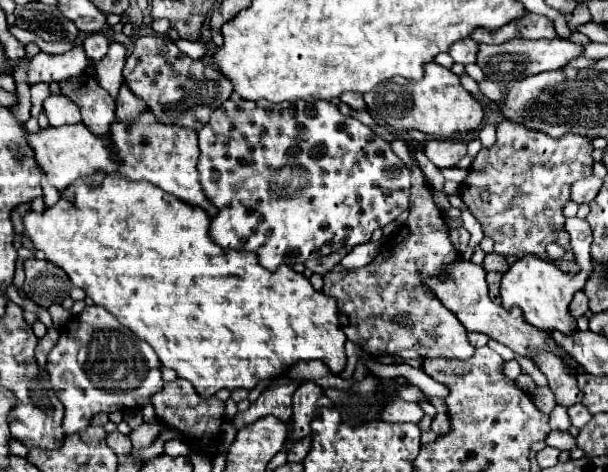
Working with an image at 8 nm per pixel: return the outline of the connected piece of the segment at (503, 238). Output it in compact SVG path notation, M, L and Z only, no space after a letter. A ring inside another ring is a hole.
M509 120L498 124L496 145L479 151L472 164L476 175L468 175L460 185L463 202L480 221L484 235L494 239L496 253L512 257L532 253L540 259L548 259L546 245L556 241L566 247L566 255L556 261L558 269L568 275L576 275L580 271L570 247L570 235L564 229L566 217L562 211L570 199L570 185L592 175L592 151L592 141L582 135L568 133L554 139L548 133L531 130ZM482 189L490 189L492 195L504 195L504 199L490 199L488 203L482 203L478 196Z

